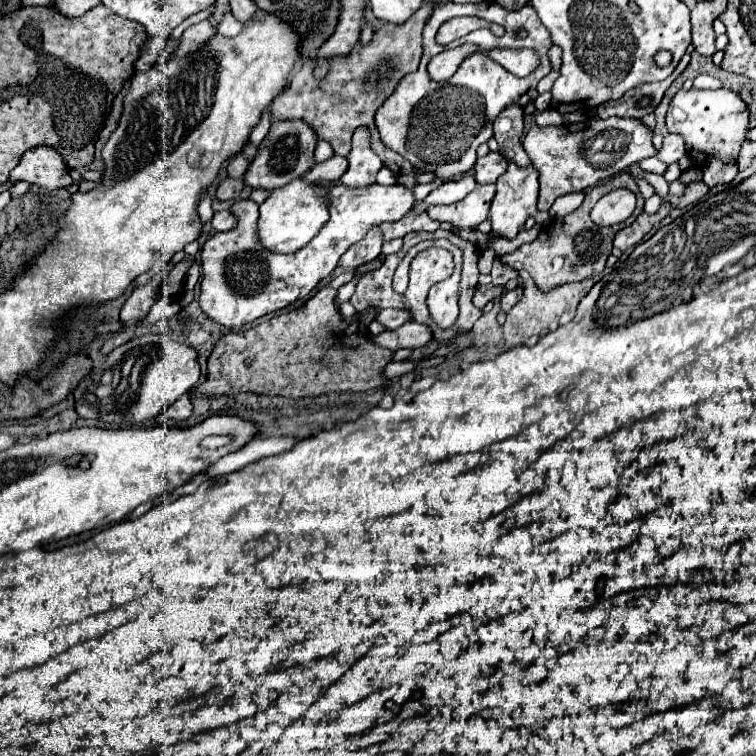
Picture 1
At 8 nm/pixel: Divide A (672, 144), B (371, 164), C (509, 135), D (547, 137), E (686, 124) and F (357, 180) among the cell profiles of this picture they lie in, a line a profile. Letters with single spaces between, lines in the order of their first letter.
A
B F
C
D
E

